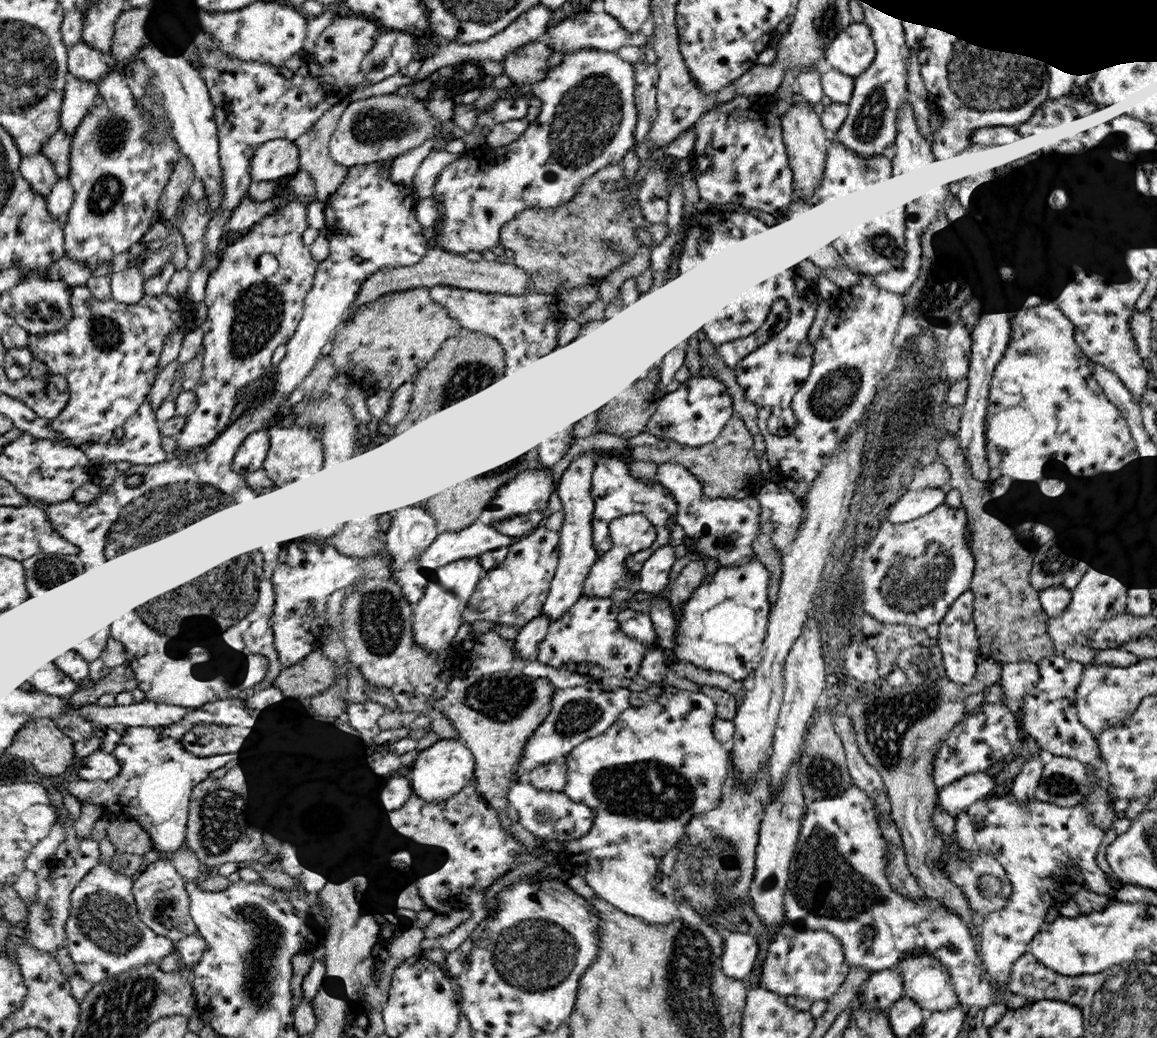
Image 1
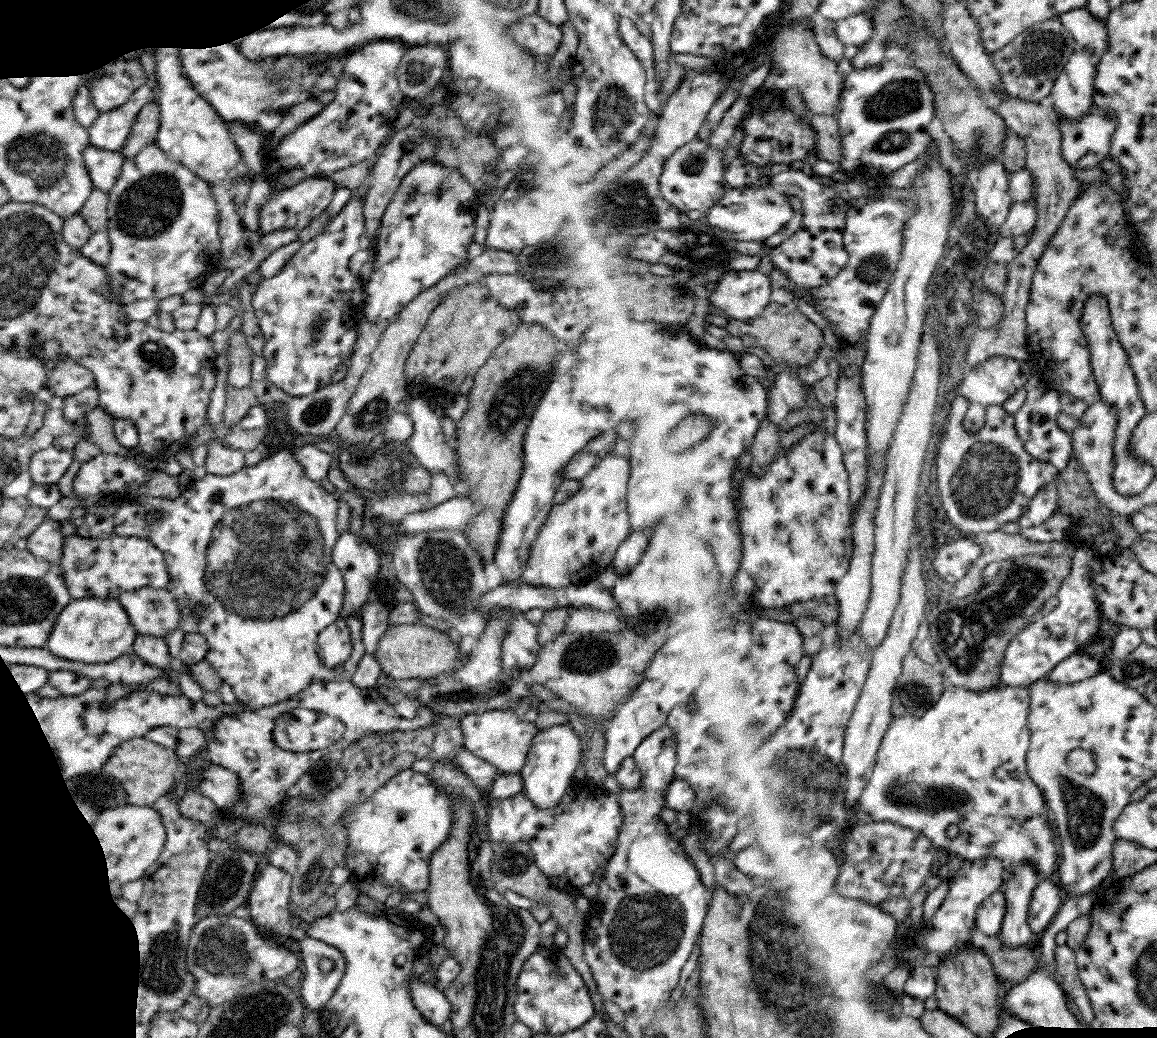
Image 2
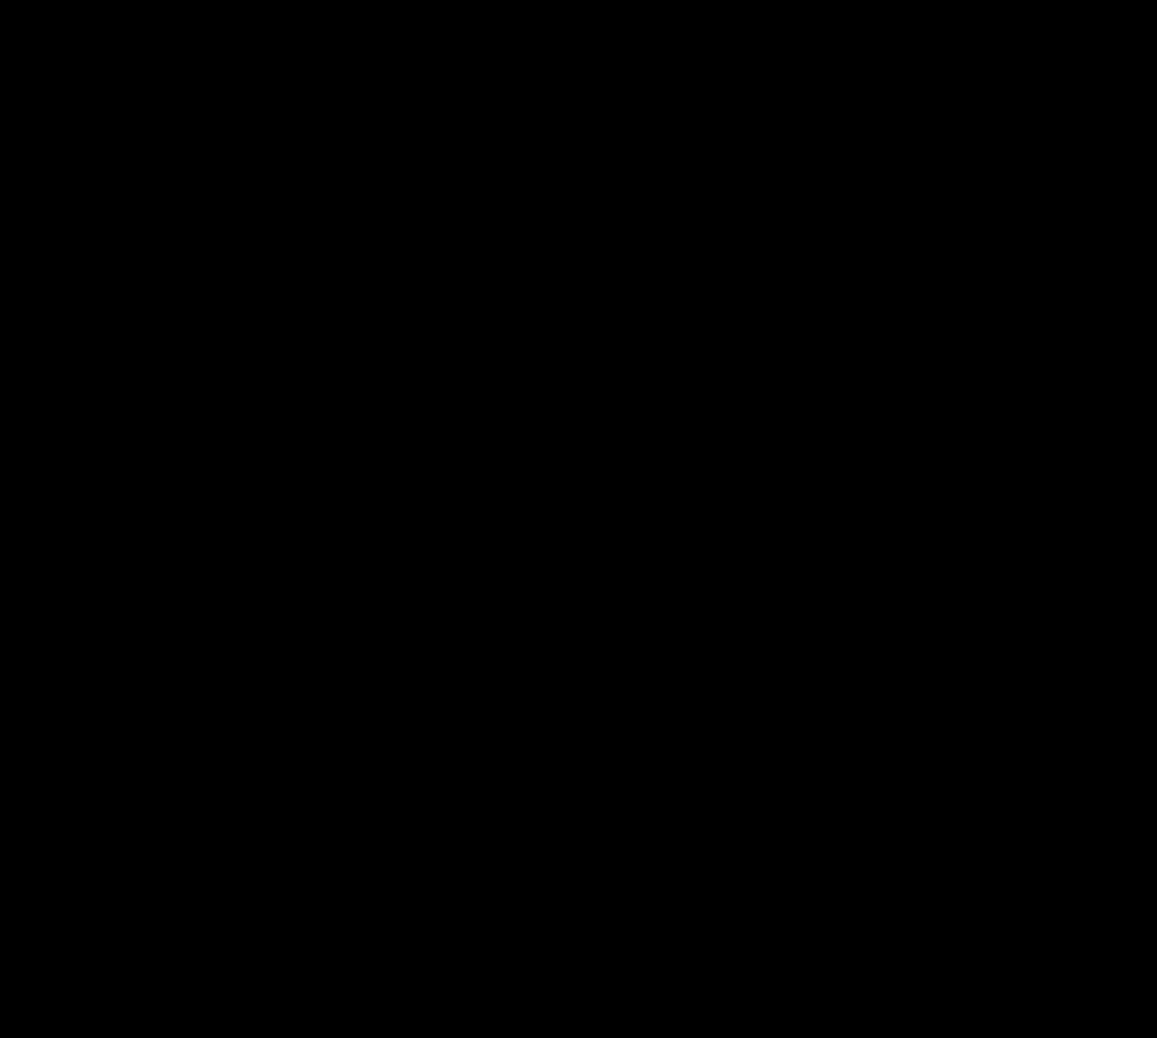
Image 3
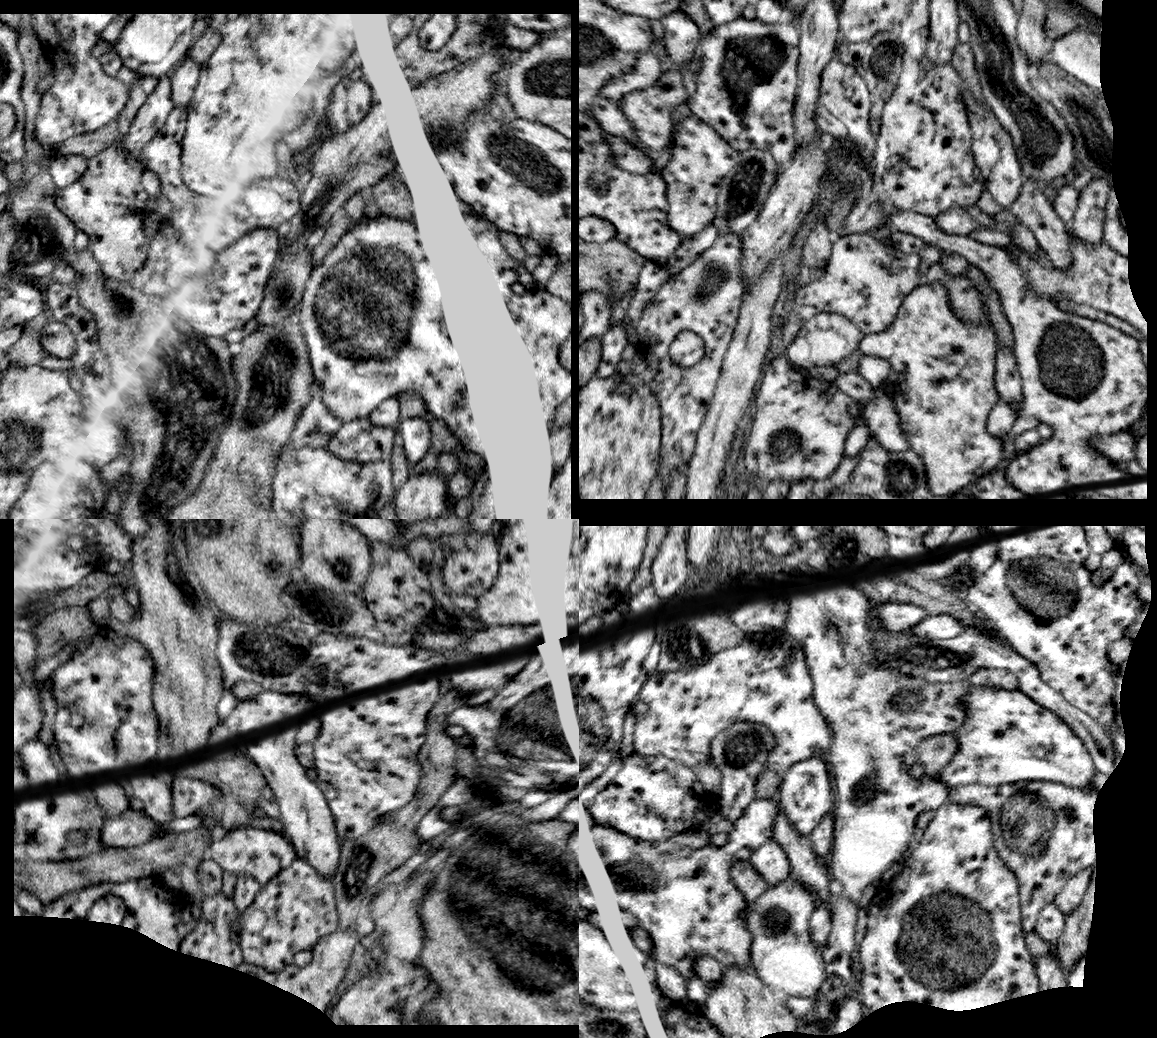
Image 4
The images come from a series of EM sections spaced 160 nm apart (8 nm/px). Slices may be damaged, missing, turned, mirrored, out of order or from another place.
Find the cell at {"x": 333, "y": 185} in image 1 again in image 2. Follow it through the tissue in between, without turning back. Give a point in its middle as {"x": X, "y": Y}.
{"x": 355, "y": 177}

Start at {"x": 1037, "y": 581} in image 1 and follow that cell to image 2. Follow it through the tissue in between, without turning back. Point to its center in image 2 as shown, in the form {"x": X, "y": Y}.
{"x": 1153, "y": 439}

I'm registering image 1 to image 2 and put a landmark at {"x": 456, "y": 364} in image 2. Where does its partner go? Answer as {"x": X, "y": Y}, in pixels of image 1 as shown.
{"x": 392, "y": 359}

